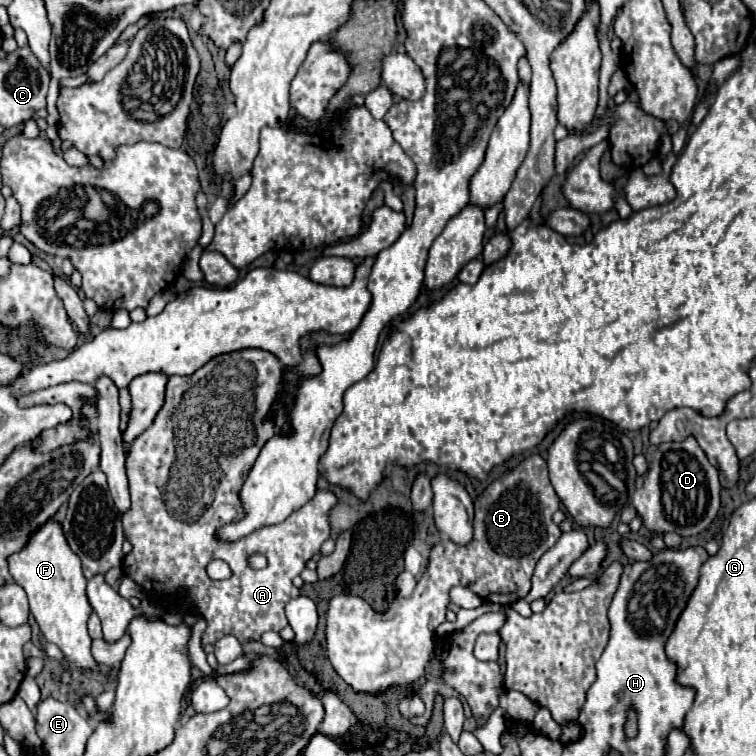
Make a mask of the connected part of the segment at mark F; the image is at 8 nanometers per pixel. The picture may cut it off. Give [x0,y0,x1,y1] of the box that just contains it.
[8,520,100,674]

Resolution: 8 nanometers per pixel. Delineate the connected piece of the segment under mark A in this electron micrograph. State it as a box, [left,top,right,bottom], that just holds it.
[122,348,336,646]

